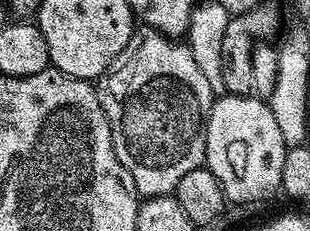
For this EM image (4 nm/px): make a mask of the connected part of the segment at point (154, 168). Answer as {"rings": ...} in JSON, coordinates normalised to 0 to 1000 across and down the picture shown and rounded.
{"rings":[[[435,117],[426,165],[413,165],[413,199],[387,216],[342,316],[316,333],[310,377],[323,459],[361,563],[374,684],[387,684],[400,736],[426,753],[426,788],[439,788],[448,853],[561,840],[594,753],[661,714],[665,532],[697,403],[671,372],[671,338],[658,338],[645,286],[632,286],[632,251],[619,251],[610,186],[552,165],[500,121]]]}

